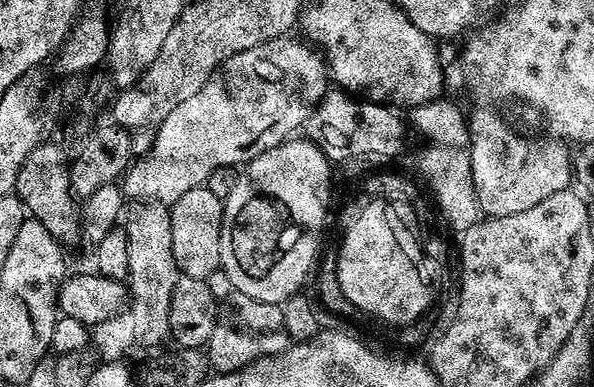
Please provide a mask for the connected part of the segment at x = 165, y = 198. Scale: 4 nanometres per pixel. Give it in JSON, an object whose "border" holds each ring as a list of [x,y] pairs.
{"border":[[[282,37],[263,41],[263,45],[255,45],[255,49],[243,49],[243,53],[235,53],[235,57],[227,57],[227,61],[223,61],[215,69],[215,73],[211,73],[211,77],[207,77],[207,81],[203,81],[203,89],[196,91],[192,97],[187,97],[187,101],[175,105],[175,109],[171,109],[171,113],[167,113],[167,117],[163,117],[163,121],[157,126],[155,145],[151,145],[151,149],[147,149],[145,155],[136,156],[130,162],[129,169],[123,176],[124,198],[129,201],[148,201],[171,205],[175,201],[179,201],[179,197],[183,197],[183,193],[189,192],[190,189],[206,186],[209,182],[209,175],[215,173],[215,169],[220,167],[240,168],[242,165],[250,163],[255,157],[259,157],[259,153],[267,153],[267,149],[275,149],[275,145],[284,143],[294,133],[300,132],[309,119],[309,114],[319,105],[325,92],[330,90],[331,80],[321,52],[310,46],[308,42],[302,41],[300,38],[297,38],[298,40],[293,38]]]}

